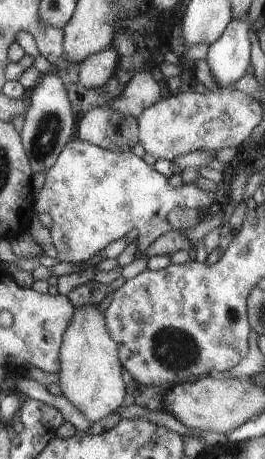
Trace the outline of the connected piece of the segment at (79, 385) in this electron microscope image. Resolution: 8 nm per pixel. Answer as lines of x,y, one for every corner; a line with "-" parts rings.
89,304
76,308
68,328
65,330
59,352
59,385
62,395
89,421
94,423
113,413
123,405
125,383
121,376
122,363
118,356
118,347
110,336
104,313
98,306

